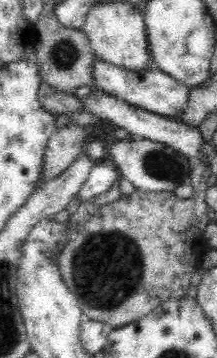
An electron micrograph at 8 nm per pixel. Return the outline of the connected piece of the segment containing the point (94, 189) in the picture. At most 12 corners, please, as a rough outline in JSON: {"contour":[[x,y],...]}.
{"contour":[[107,160],[94,164],[74,198],[87,203],[104,194],[120,173]]}

